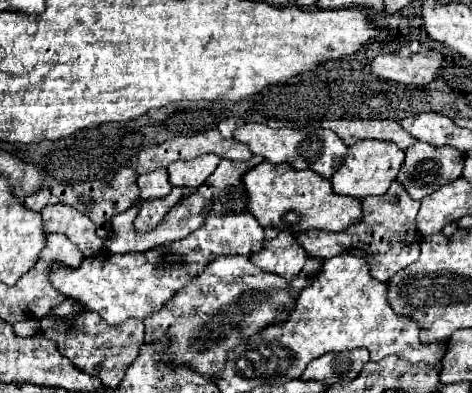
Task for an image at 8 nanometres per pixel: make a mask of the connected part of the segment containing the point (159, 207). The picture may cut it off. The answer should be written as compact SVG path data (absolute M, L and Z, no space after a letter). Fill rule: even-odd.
M172 188L172 192L160 200L144 200L140 206L140 212L134 220L134 226L138 232L148 232L152 228L158 226L158 222L162 222L162 218L166 216L166 212L180 202L182 198L182 188Z

